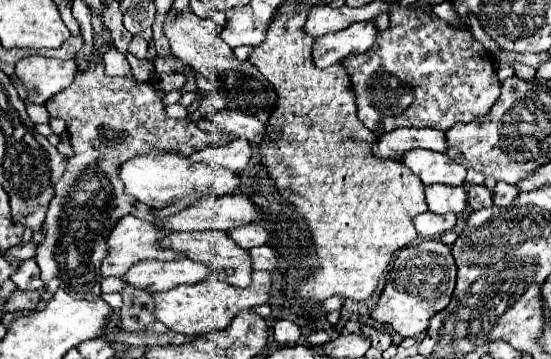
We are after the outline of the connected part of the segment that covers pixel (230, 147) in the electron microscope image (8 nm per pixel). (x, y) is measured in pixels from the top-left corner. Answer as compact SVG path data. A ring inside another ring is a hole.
M235 138L227 146L209 146L209 148L203 148L201 152L189 156L187 160L191 164L197 164L197 162L219 164L219 166L225 166L225 168L237 172L237 170L243 170L247 166L249 158L251 158L251 146L249 146L248 140Z

